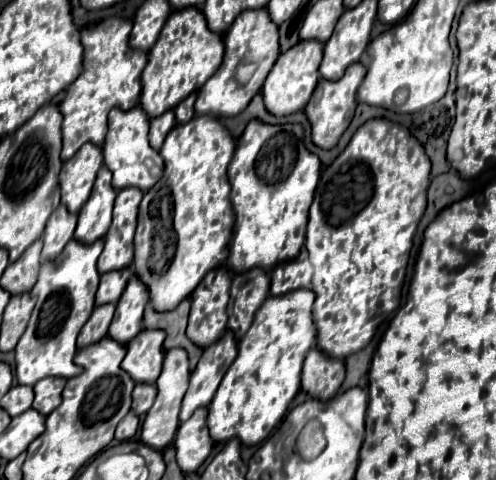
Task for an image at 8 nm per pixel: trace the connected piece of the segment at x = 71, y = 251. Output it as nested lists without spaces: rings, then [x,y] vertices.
[[[70,240],[70,244],[66,244],[62,256],[54,264],[42,264],[38,282],[30,290],[30,294],[36,296],[36,306],[32,310],[26,332],[16,344],[18,384],[34,386],[46,376],[72,378],[82,372],[74,364],[76,336],[84,322],[90,318],[90,312],[94,310],[94,294],[100,278],[96,270],[96,260],[102,248],[102,240],[96,240],[94,244],[80,244],[76,240]]]

